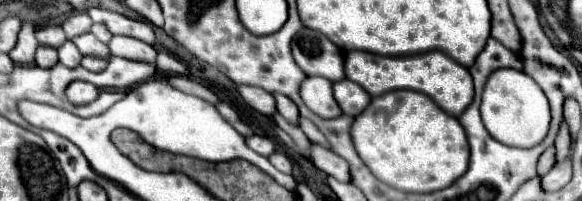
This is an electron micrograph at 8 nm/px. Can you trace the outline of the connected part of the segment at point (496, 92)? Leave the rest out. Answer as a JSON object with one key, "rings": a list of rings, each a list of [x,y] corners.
{"rings":[[[497,69],[489,75],[483,87],[481,119],[489,135],[509,147],[535,147],[539,145],[549,129],[549,103],[543,89],[523,71]]]}

